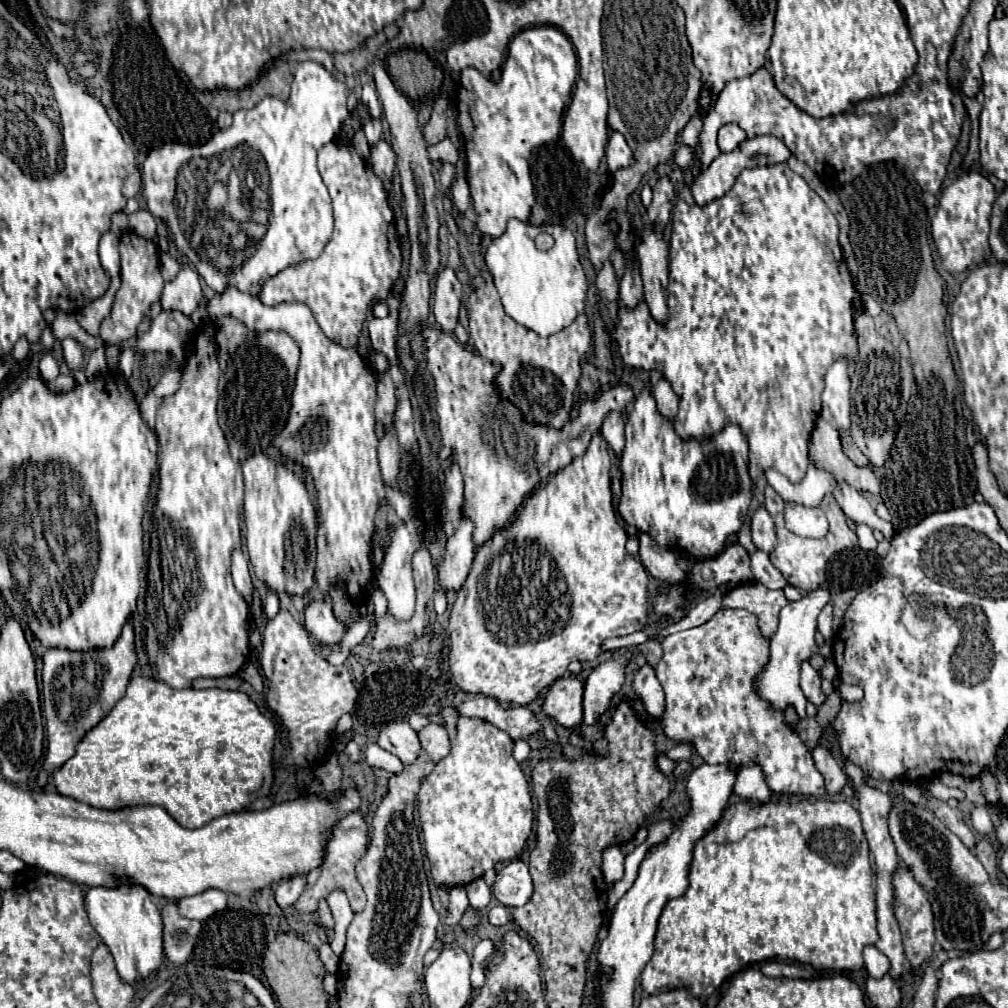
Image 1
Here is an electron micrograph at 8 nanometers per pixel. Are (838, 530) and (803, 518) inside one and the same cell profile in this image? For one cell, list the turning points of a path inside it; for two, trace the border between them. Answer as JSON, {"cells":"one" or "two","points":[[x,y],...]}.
{"cells":"two","points":[[784,503],[784,522],[786,528],[797,534],[797,536],[816,539],[823,538],[828,532],[828,520],[820,506]]}

